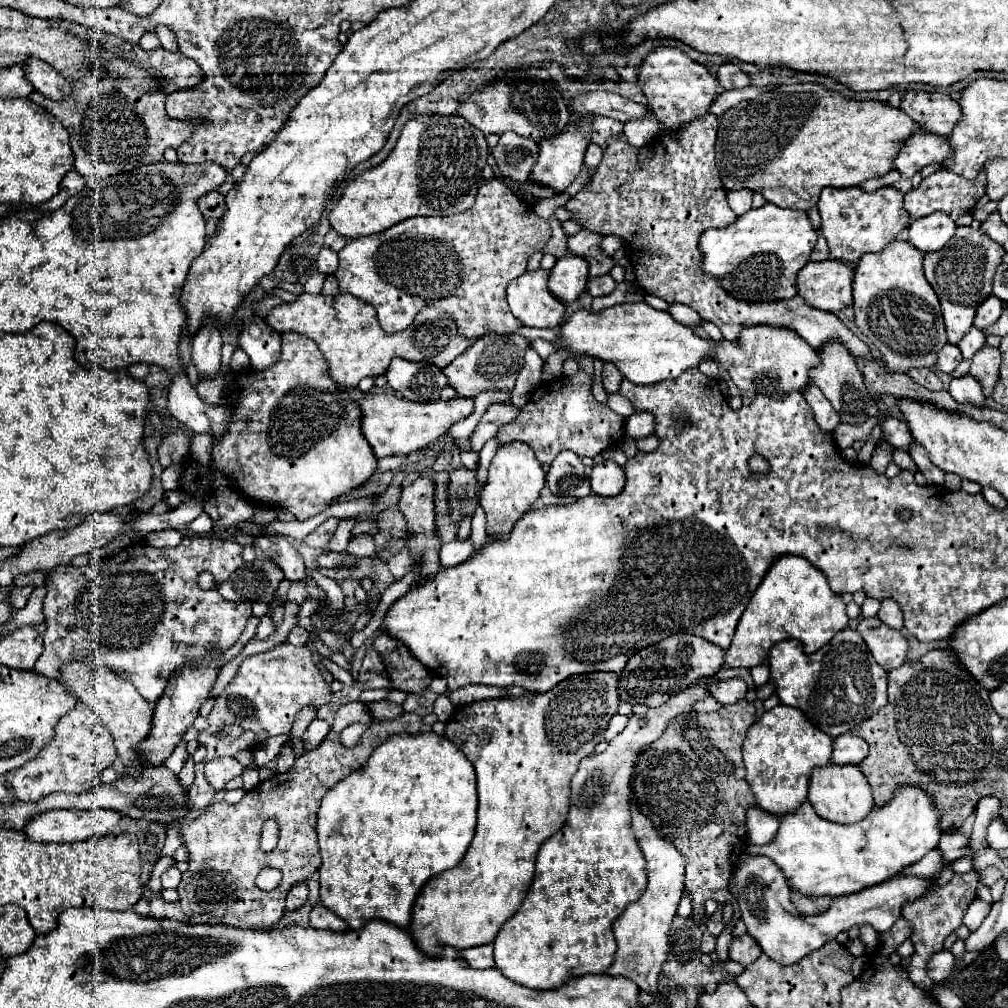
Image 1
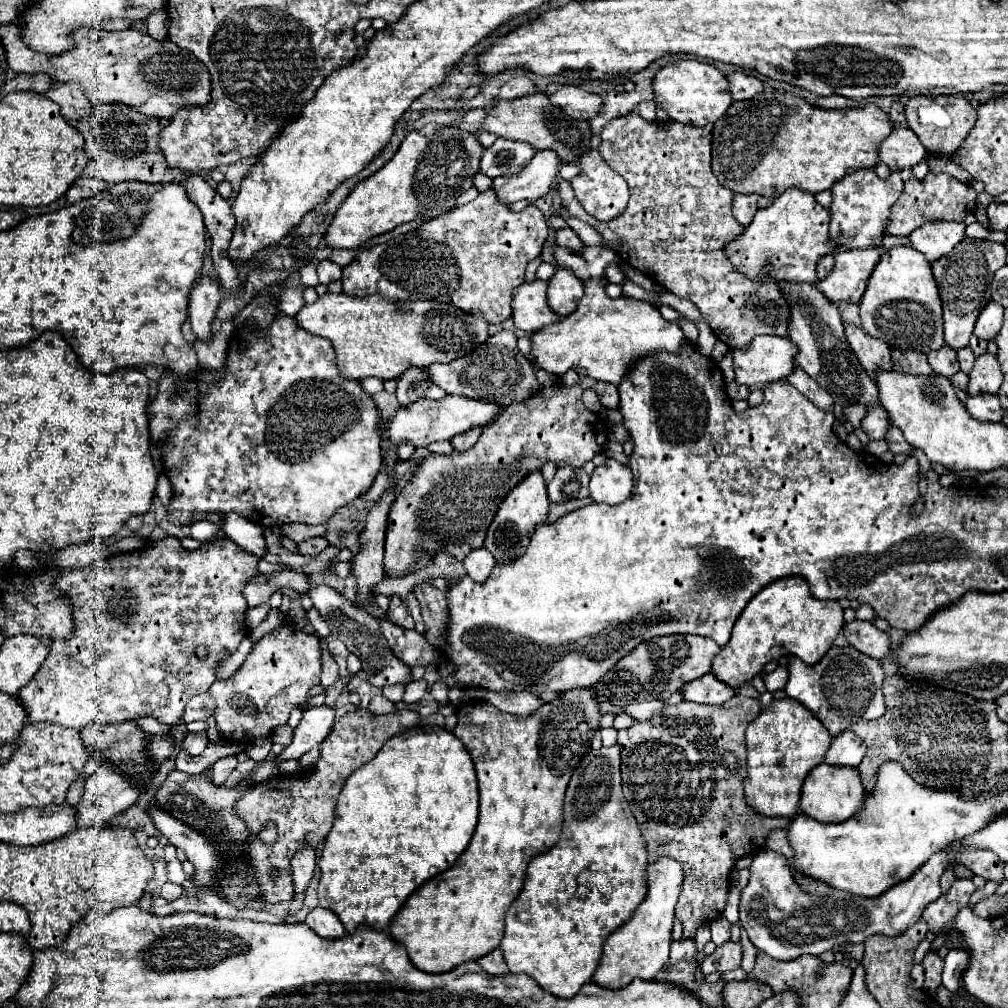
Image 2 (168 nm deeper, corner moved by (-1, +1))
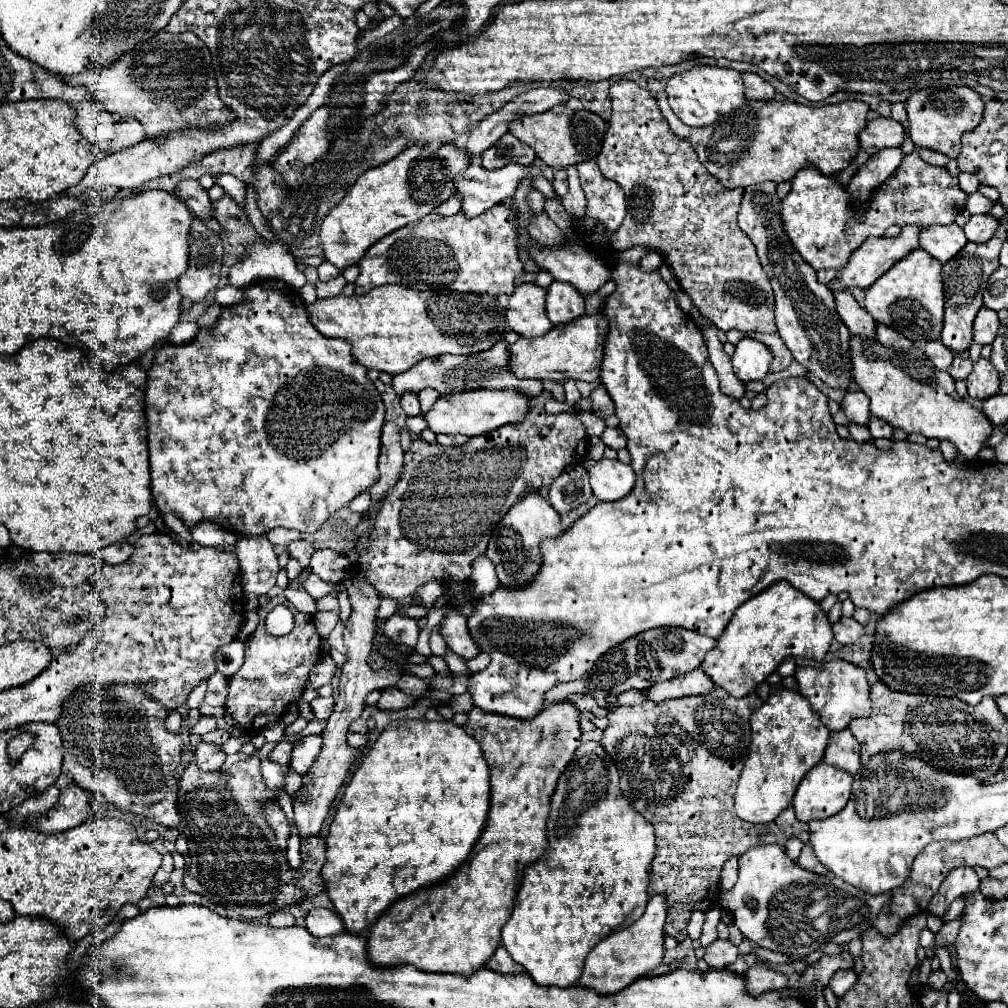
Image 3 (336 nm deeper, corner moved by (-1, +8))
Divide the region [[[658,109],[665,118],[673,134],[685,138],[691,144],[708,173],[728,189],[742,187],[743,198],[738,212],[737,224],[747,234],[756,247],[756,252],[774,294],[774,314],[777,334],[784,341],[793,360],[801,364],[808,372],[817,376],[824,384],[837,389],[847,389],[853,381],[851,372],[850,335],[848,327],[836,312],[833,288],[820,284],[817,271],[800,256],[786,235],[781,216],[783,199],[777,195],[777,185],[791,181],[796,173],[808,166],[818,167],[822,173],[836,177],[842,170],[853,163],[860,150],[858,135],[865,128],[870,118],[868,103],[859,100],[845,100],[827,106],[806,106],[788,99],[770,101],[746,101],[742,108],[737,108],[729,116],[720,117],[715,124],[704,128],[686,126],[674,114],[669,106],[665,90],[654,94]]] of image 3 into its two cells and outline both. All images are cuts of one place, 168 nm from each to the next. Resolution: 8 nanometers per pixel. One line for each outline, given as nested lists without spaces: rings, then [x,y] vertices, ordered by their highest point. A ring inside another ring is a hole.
[[[665,90],[654,94],[658,109],[665,118],[673,134],[685,138],[691,144],[708,173],[716,177],[716,180],[728,189],[742,187],[743,189],[762,182],[772,181],[779,185],[791,181],[796,173],[808,166],[818,167],[822,173],[836,177],[842,170],[853,163],[854,157],[860,150],[858,135],[865,128],[870,118],[868,103],[859,100],[845,100],[838,104],[827,106],[806,106],[788,99],[770,101],[746,101],[742,108],[737,108],[729,116],[720,117],[715,124],[704,128],[686,126],[680,118],[674,114],[669,106],[668,95]]]
[[[772,181],[752,184],[743,189],[741,208],[738,212],[737,224],[747,234],[756,247],[756,252],[774,294],[774,314],[777,334],[784,341],[793,360],[801,364],[808,372],[817,376],[824,384],[837,389],[847,389],[853,381],[851,372],[850,335],[848,327],[836,312],[833,288],[820,284],[817,271],[800,256],[786,235],[781,216],[783,199],[777,195],[777,184]]]

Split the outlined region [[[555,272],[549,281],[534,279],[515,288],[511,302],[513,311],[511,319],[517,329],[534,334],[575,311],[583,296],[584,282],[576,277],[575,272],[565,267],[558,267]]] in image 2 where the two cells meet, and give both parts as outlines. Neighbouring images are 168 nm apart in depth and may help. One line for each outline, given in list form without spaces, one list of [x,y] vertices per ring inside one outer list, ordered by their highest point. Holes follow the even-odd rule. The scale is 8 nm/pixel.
[[[558,267],[553,277],[547,281],[548,304],[552,311],[567,317],[575,311],[584,291],[584,282],[576,277],[575,272],[565,267]]]
[[[534,279],[515,288],[512,296],[512,317],[515,327],[535,333],[557,323],[561,318],[548,304],[547,281]]]

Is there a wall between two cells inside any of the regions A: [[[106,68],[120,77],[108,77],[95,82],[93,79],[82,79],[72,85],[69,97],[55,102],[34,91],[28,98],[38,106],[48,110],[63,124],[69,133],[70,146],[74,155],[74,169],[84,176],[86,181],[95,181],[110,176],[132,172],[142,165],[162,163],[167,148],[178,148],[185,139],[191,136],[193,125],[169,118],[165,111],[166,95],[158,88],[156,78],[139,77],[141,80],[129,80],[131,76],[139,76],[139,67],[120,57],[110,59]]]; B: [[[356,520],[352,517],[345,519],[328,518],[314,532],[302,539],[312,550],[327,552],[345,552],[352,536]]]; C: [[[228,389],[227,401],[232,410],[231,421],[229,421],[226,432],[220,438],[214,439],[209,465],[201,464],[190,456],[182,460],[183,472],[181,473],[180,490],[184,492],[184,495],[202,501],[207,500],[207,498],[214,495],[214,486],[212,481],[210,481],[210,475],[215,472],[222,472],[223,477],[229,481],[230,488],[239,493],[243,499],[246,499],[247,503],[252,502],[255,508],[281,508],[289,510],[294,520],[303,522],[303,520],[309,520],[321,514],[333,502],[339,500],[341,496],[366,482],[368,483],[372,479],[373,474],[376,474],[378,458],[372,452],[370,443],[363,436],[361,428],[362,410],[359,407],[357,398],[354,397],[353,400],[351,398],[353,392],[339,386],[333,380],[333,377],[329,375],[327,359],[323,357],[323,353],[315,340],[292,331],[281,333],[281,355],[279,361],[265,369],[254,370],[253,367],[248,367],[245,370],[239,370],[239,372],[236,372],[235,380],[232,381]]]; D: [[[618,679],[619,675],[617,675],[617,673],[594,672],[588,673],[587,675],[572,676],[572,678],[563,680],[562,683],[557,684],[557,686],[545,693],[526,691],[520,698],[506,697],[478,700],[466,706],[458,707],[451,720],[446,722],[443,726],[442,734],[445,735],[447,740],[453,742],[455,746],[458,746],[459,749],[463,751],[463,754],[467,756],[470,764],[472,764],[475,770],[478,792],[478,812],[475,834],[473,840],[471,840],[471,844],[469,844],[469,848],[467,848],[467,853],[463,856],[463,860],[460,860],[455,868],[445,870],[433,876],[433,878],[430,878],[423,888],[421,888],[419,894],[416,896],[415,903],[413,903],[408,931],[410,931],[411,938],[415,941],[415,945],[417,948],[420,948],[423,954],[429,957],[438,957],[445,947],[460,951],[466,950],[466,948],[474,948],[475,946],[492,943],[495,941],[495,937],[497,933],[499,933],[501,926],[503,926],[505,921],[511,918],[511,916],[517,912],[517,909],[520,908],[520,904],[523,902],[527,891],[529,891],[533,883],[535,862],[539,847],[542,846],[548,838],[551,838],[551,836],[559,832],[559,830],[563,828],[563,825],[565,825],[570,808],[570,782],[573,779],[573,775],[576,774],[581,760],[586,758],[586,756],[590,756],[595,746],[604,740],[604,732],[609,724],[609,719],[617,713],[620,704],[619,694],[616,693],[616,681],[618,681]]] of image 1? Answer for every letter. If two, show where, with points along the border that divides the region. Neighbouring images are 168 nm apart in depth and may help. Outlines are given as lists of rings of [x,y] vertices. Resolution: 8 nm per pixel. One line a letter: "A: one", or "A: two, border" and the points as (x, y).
A: one
B: two, border (340, 519), (324, 546), (324, 550)
C: one
D: one

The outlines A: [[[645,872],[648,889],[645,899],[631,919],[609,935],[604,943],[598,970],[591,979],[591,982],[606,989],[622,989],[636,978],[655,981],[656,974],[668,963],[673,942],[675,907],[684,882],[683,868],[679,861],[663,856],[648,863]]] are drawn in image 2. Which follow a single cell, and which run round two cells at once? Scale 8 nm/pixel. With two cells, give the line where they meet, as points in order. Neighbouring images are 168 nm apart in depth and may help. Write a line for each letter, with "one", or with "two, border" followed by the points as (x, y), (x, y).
A: one

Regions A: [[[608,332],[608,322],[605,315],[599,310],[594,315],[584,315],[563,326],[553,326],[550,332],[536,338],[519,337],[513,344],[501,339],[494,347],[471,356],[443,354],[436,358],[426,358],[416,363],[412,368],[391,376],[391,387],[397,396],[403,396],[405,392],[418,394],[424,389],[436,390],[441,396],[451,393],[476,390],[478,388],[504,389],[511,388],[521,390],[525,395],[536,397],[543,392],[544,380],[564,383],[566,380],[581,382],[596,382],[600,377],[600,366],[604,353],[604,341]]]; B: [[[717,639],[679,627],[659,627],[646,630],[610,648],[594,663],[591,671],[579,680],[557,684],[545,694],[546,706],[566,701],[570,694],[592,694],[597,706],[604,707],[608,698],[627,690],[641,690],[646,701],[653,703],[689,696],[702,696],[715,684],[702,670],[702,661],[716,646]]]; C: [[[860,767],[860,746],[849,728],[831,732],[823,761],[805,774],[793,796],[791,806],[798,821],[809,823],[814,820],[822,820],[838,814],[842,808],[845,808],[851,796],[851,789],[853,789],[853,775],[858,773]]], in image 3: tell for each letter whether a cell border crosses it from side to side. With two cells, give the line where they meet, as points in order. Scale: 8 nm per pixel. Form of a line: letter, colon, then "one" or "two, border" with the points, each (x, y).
A: two, border (508, 343), (509, 370), (519, 378), (539, 379), (541, 381)
B: two, border (700, 667), (682, 675), (676, 675), (673, 678), (653, 683), (641, 690)
C: two, border (822, 761), (829, 765), (840, 767), (852, 775)

